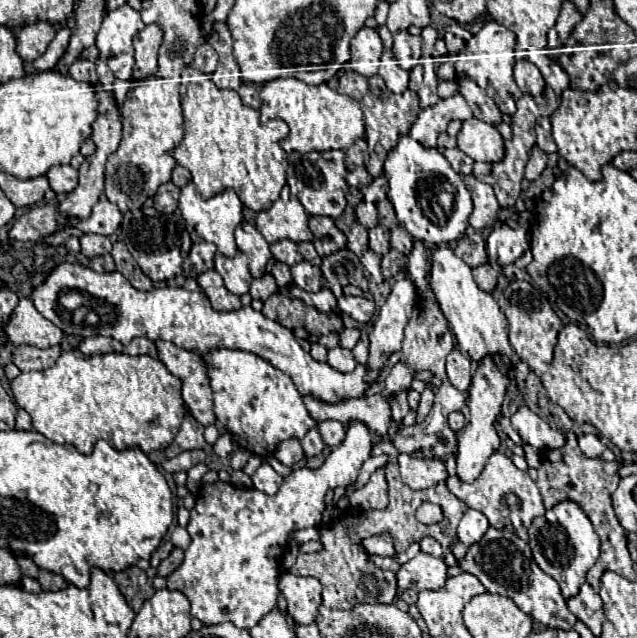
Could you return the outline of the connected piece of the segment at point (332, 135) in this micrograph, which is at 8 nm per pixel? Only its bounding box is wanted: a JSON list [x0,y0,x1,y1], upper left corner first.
[261,79,365,153]

